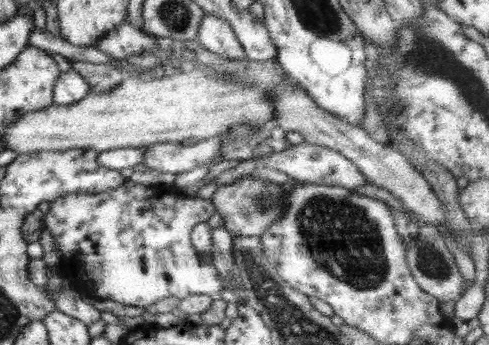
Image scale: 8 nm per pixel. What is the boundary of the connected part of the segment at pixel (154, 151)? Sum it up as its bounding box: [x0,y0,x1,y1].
[142,136,221,173]

